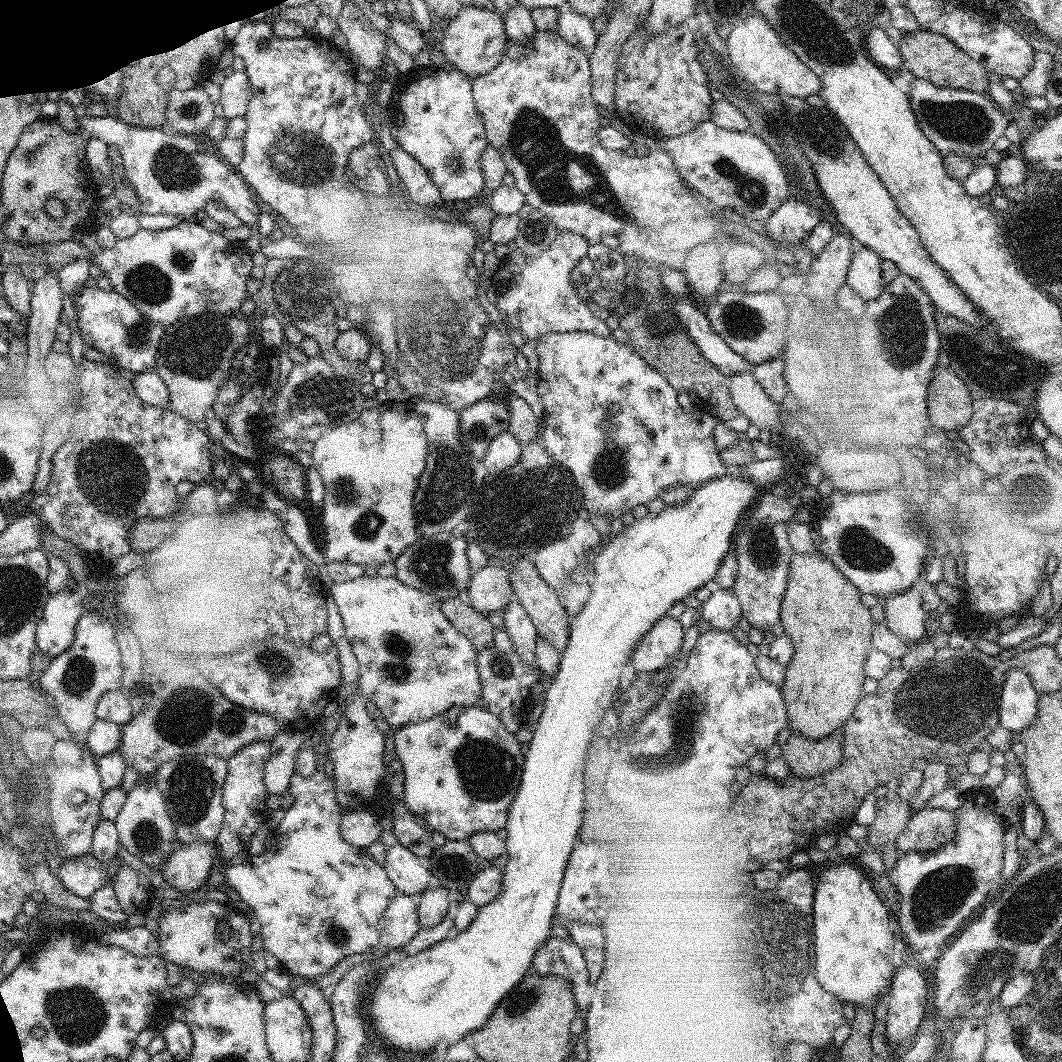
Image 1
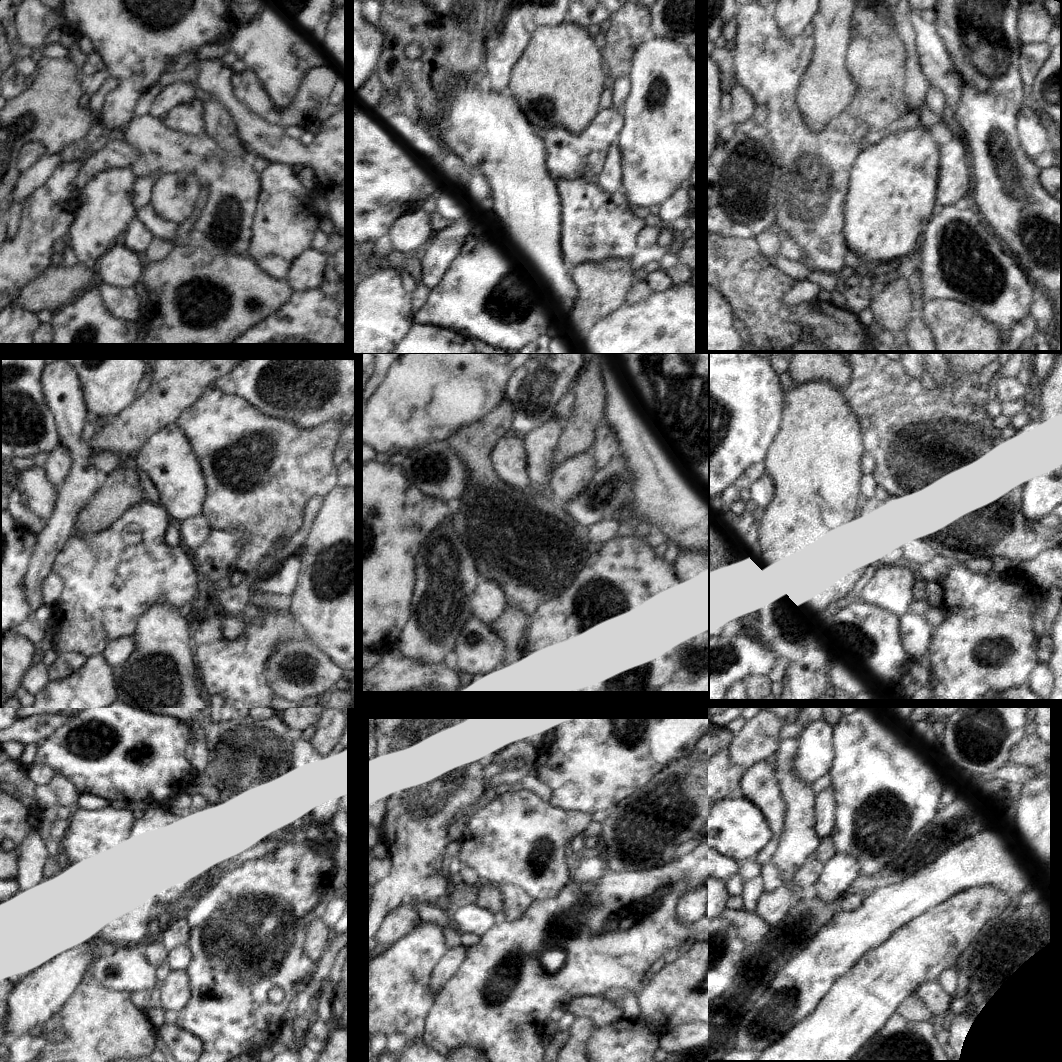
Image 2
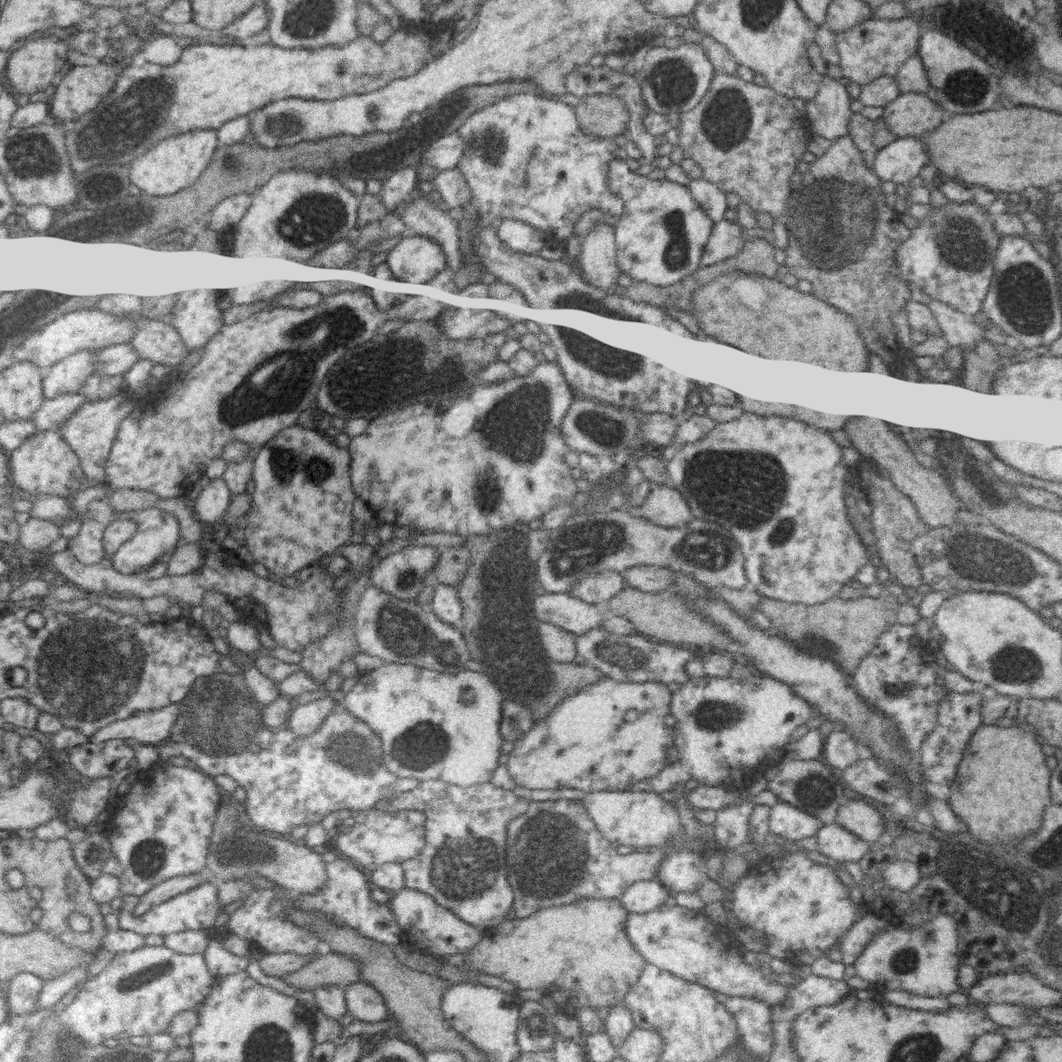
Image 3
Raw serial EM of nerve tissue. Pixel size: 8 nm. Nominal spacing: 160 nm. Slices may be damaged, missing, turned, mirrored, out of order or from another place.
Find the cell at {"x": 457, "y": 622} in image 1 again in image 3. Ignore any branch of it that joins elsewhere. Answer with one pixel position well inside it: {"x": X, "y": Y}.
{"x": 499, "y": 593}

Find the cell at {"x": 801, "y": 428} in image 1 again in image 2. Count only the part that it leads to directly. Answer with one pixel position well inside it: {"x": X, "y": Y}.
{"x": 756, "y": 739}

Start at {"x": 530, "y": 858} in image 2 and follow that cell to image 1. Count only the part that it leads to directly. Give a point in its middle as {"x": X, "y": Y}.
{"x": 537, "y": 294}

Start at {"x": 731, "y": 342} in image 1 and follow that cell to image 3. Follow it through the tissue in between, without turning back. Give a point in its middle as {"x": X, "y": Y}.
{"x": 413, "y": 261}

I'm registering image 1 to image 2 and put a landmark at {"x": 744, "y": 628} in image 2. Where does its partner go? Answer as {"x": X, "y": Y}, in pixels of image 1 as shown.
{"x": 720, "y": 509}

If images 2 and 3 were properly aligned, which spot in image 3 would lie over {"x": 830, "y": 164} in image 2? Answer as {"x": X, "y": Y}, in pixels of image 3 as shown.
{"x": 1035, "y": 504}

